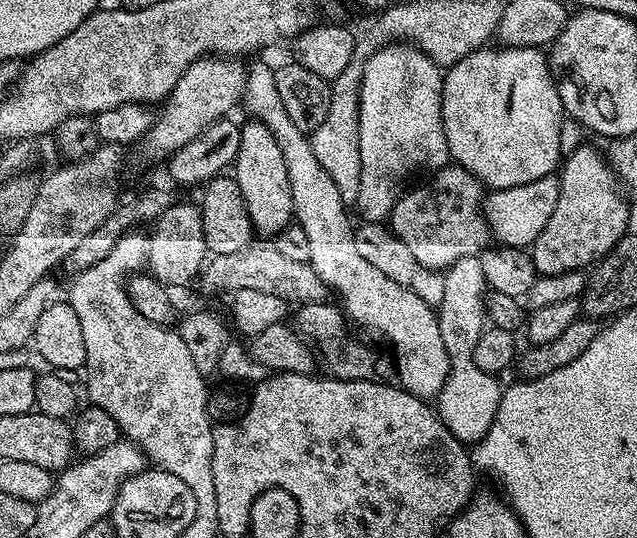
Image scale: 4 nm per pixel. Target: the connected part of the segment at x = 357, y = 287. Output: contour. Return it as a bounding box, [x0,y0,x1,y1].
[241,63,450,400]

